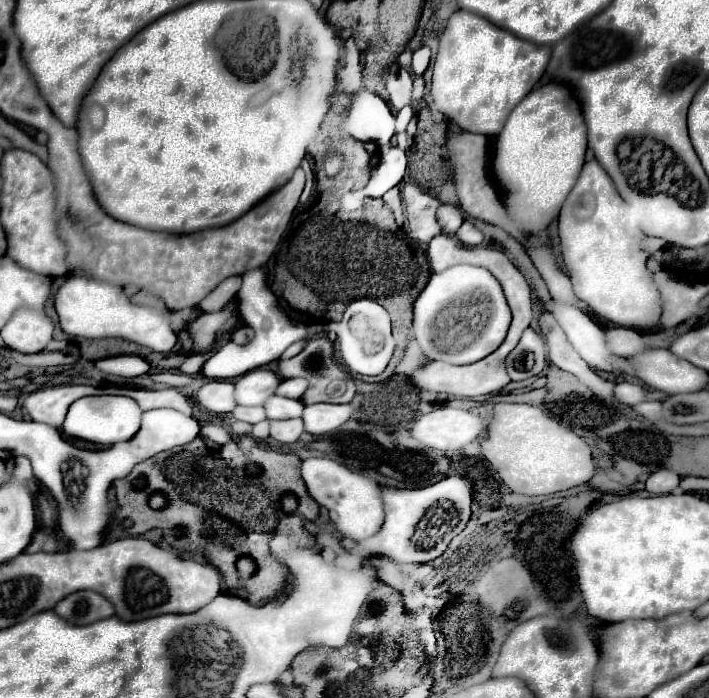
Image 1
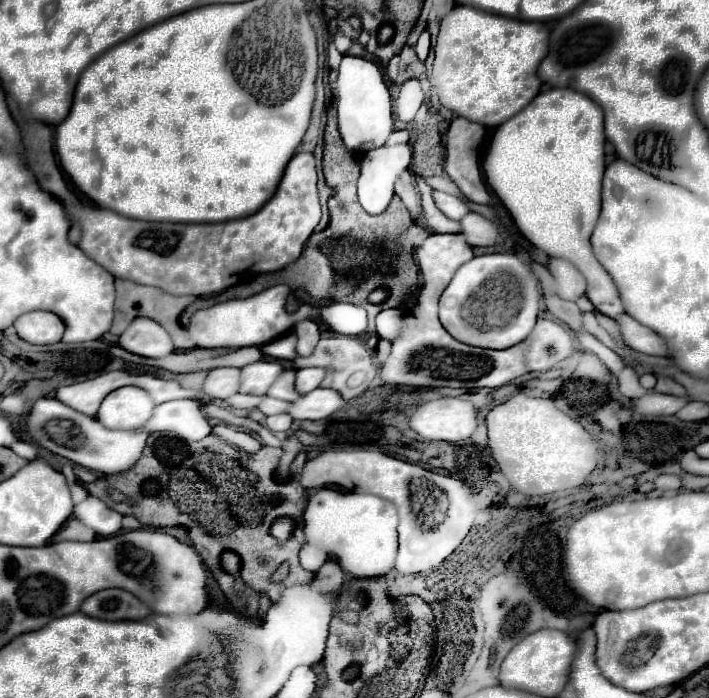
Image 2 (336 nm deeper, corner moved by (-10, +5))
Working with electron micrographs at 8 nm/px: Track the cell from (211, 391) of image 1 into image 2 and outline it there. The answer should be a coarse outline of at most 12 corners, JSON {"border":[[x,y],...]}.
{"border":[[212,369],[204,391],[226,399],[238,391],[240,369]]}

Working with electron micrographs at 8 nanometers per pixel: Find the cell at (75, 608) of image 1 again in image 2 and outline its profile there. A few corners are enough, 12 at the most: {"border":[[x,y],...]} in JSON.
{"border":[[124,589],[98,591],[80,611],[96,619],[144,619],[146,603]]}

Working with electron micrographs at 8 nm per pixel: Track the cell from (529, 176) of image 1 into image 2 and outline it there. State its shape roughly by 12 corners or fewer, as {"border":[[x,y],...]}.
{"border":[[550,89],[494,131],[482,169],[520,233],[624,303],[590,247],[604,113]]}

